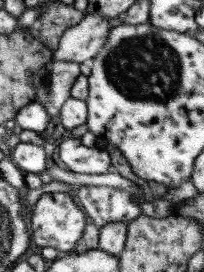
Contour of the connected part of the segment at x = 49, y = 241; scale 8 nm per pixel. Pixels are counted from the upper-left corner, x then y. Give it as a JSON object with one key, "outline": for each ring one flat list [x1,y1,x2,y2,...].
{"outline":[[66,192,42,193,29,216,32,243,56,251,70,251,78,243,87,222]]}

